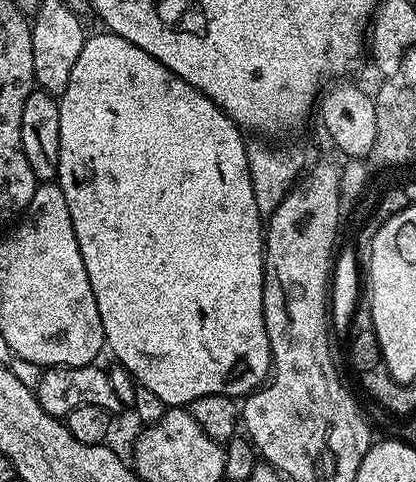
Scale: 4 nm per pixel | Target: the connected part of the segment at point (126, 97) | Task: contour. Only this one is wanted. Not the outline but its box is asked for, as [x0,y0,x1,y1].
[58,33,272,408]

